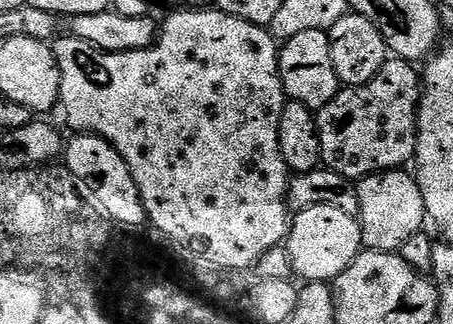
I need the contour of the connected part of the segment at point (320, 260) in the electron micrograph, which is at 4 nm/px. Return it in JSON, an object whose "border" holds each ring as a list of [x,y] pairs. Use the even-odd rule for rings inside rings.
{"border":[[[309,205],[295,211],[291,220],[291,234],[285,243],[290,266],[295,267],[303,281],[327,283],[345,273],[349,265],[364,250],[363,227],[355,215],[337,209],[337,205]]]}

